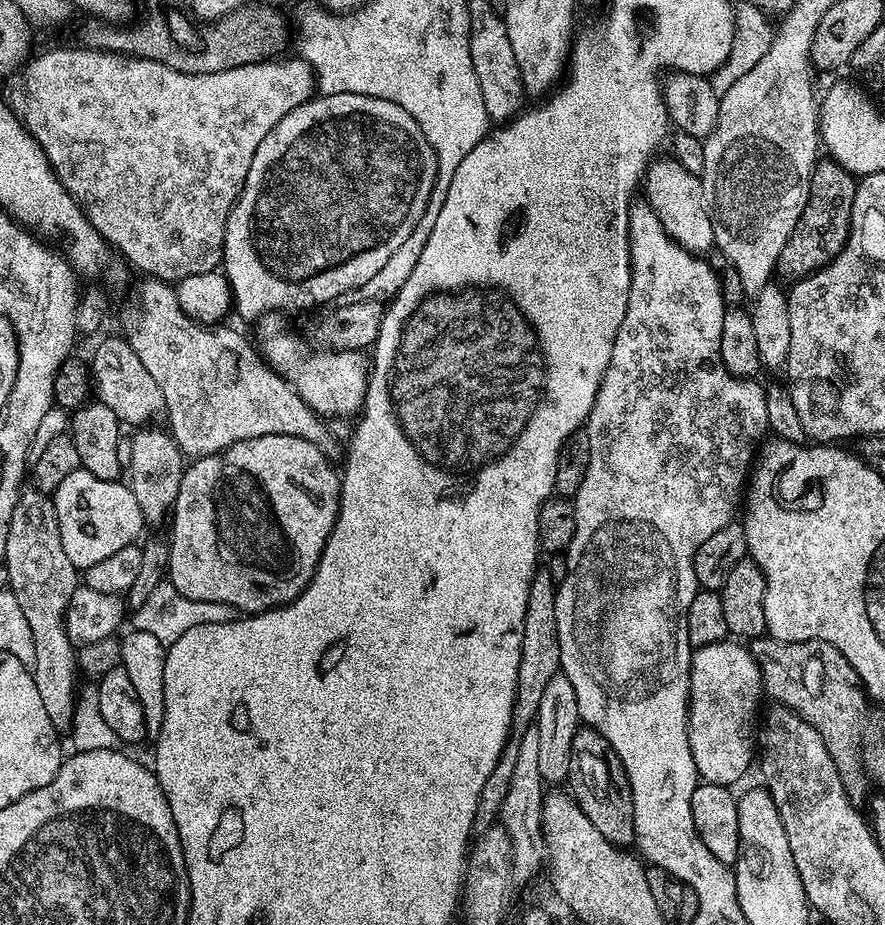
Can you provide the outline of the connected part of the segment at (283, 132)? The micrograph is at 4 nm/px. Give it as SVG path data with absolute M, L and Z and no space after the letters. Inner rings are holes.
M347 92L329 96L317 95L302 106L290 110L290 114L286 114L282 122L278 122L278 126L274 126L270 134L262 138L258 150L254 150L244 188L226 222L222 275L228 279L232 288L234 312L244 320L256 322L261 316L289 314L288 312L300 312L303 308L312 308L315 304L328 304L331 300L370 283L372 279L375 281L382 266L386 266L390 254L394 254L394 250L398 250L398 246L406 242L410 230L418 226L418 218L422 218L426 210L426 202L432 193L435 177L436 155L430 142L426 142L426 134L422 134L422 126L418 126L418 122L414 122L414 118L410 118L410 114L406 114L406 110L402 110L402 106L394 102Z

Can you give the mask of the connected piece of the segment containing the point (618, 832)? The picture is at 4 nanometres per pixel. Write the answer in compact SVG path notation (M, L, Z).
M582 726L570 742L570 770L566 784L576 805L582 814L586 814L586 818L590 818L590 822L594 822L602 838L617 846L635 845L634 798L626 770L606 738L590 727Z

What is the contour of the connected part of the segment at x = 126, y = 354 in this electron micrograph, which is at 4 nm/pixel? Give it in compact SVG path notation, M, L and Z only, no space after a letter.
M123 335L108 336L97 346L96 353L90 359L90 371L99 403L110 406L110 410L114 410L114 414L125 425L144 426L164 412L164 399L162 390L158 390L158 382L150 378L146 366L142 366L142 358L134 354Z

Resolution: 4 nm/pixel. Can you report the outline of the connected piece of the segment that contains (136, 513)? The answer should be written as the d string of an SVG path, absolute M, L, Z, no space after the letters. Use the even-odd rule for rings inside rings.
M78 470L70 474L70 478L62 481L62 486L52 496L54 510L58 514L58 526L62 534L62 550L66 550L66 558L78 566L89 568L94 562L102 562L102 558L110 558L110 554L122 550L122 546L130 546L141 538L140 531L146 528L142 510L138 510L138 501L127 483L120 480L103 480L94 478L94 474Z

